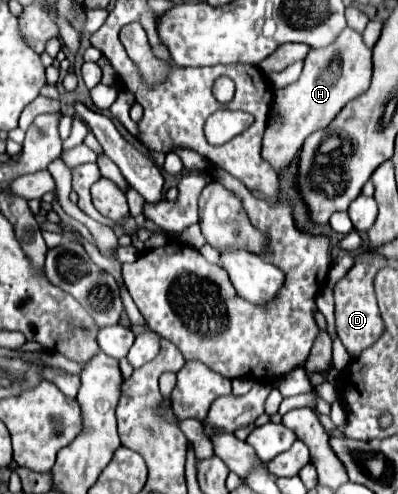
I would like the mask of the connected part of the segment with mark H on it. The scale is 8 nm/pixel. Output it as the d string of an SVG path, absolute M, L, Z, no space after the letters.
M345 28L341 36L327 48L311 50L307 54L299 80L273 92L275 96L271 104L271 118L263 134L261 156L271 164L277 176L285 166L289 166L289 162L293 162L305 138L317 130L323 130L323 126L329 126L329 122L347 102L361 96L369 88L369 82L371 50L365 46L361 34L351 28Z

